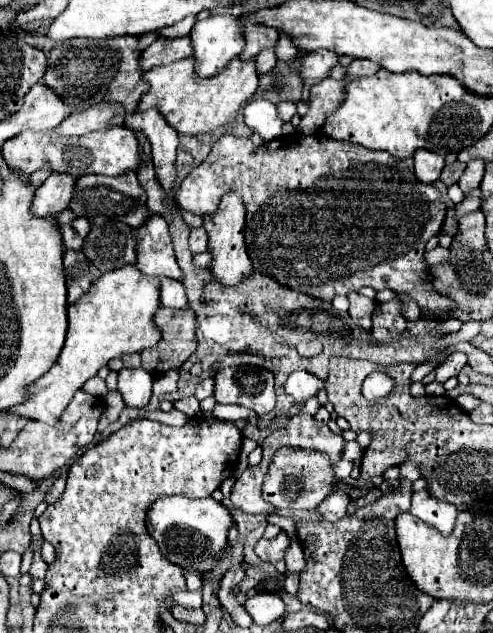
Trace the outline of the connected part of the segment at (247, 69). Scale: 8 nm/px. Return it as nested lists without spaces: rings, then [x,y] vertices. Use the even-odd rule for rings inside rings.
[[[186,57],[164,67],[152,67],[144,73],[144,79],[150,83],[150,91],[144,93],[144,99],[140,99],[138,109],[144,111],[156,105],[168,121],[168,125],[186,135],[208,133],[226,123],[232,123],[240,107],[252,97],[252,93],[258,87],[256,59],[242,61],[240,57],[232,59],[224,71],[208,79],[200,79],[200,75],[196,75],[194,57]]]

